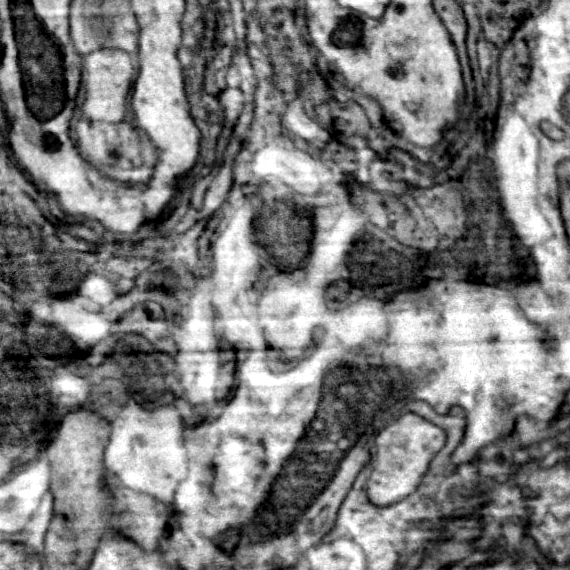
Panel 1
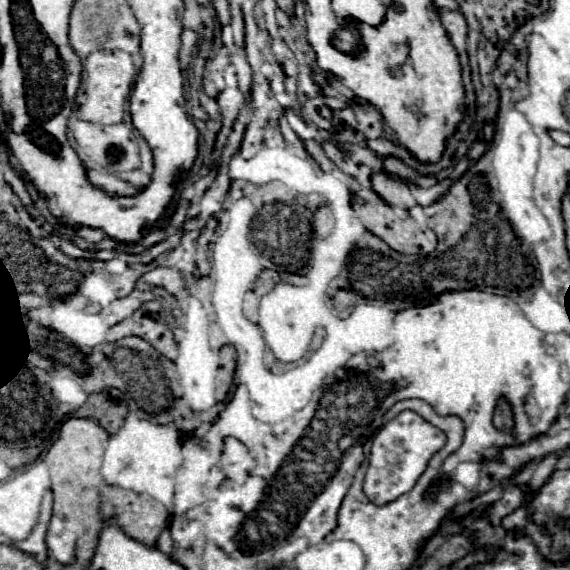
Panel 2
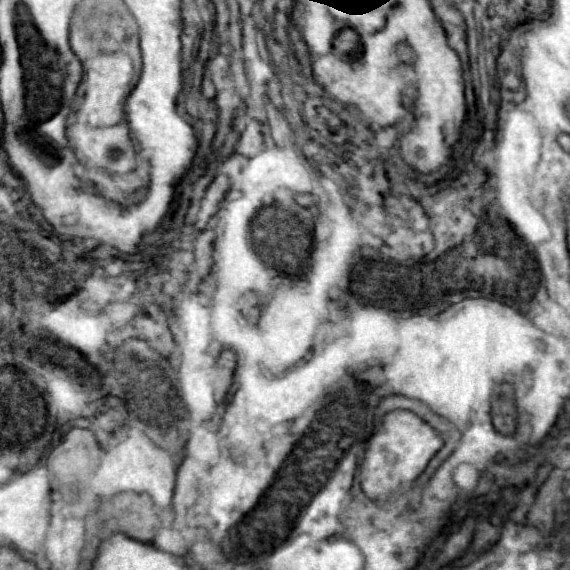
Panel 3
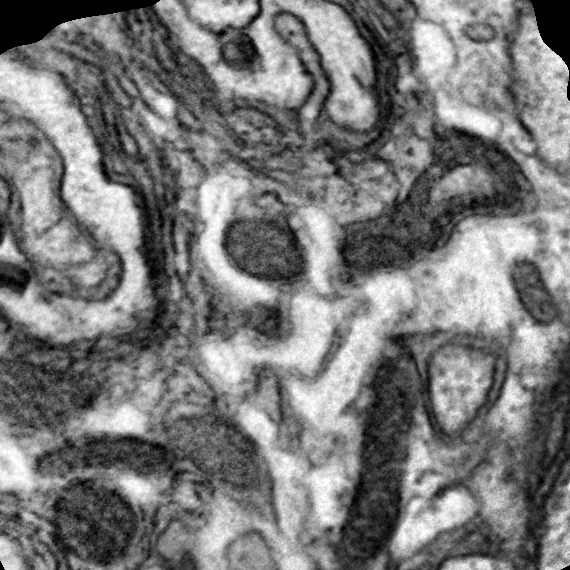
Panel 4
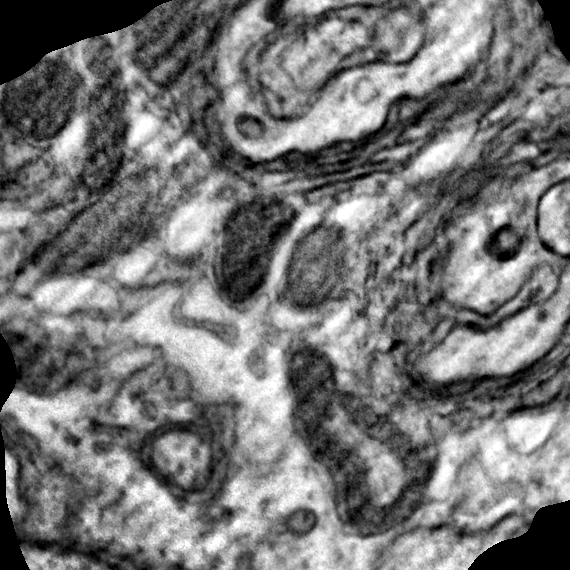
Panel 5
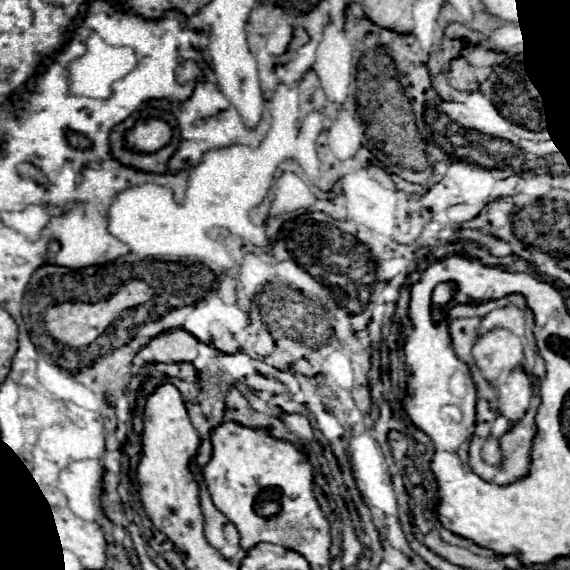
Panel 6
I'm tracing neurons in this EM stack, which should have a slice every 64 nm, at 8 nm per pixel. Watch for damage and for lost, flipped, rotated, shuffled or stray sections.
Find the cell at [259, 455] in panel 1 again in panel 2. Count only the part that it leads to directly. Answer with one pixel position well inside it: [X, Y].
[238, 463]

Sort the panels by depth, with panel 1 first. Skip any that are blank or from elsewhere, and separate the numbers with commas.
1, 2, 3, 4, 5, 6

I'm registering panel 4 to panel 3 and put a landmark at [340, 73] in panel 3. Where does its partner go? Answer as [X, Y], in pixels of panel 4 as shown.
[240, 71]

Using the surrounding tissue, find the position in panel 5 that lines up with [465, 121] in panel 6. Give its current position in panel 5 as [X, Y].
[79, 156]

